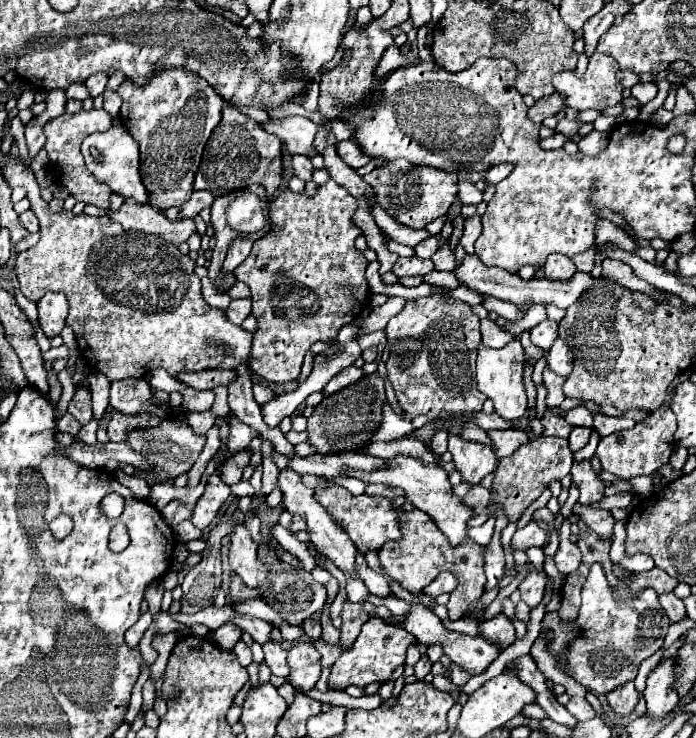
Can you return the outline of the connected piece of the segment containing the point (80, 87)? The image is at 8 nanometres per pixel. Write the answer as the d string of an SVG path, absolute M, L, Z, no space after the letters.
M74 84L74 86L70 86L66 90L66 96L74 98L74 100L86 100L86 98L90 98L90 92L88 92L88 88L84 84Z

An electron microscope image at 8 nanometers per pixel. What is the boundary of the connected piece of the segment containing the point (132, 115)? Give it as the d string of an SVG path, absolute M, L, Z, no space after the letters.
M186 68L156 70L150 82L144 86L124 80L118 88L118 94L124 100L120 108L120 120L140 146L140 178L148 192L148 204L162 210L170 206L182 206L192 194L192 182L202 158L202 150L222 118L222 98L206 80Z

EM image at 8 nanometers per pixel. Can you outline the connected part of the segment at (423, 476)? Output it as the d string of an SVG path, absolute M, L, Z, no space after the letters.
M398 454L396 458L388 460L386 468L380 468L380 470L374 470L374 472L354 472L350 474L366 484L370 482L380 482L380 484L386 484L386 486L396 486L396 488L402 488L406 498L414 504L414 508L426 512L436 524L438 528L448 536L450 544L460 544L464 538L466 538L466 522L472 518L472 508L462 504L460 498L456 498L452 494L452 488L450 488L450 482L448 482L448 474L436 466L436 464L424 464L420 458L412 458L412 456L402 456Z

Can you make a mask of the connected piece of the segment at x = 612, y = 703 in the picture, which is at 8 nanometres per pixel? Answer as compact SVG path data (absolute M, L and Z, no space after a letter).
M626 684L626 686L620 686L618 690L612 690L608 696L608 706L612 708L614 716L616 718L628 718L638 702L638 690L634 688L634 684Z

